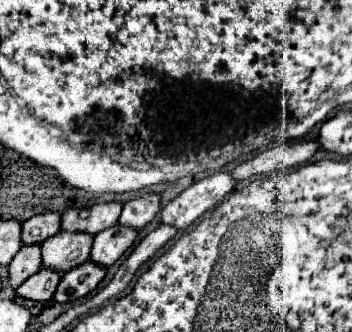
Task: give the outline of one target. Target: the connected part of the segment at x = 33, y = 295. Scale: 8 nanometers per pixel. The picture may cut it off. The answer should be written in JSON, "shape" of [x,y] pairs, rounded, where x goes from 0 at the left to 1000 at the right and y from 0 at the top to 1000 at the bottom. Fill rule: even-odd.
{"shape":[[[116,810],[111,822],[88,828],[77,840],[77,852],[65,852],[54,870],[48,870],[48,889],[65,895],[65,901],[82,901],[82,907],[139,907],[162,870],[162,852],[168,852],[173,828],[156,822],[156,816],[134,816],[134,810]]]}

